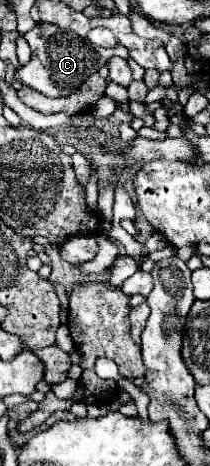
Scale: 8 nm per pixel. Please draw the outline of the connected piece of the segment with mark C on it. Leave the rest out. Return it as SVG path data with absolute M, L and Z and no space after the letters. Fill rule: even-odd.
M38 24L24 36L28 36L28 40L30 40L32 60L26 66L22 66L16 76L22 80L22 84L26 84L50 98L70 96L72 92L76 92L78 86L88 76L92 76L100 66L104 66L108 62L108 58L112 58L112 56L128 58L128 50L120 44L114 48L98 48L98 46L90 44L86 38L74 36L74 32L58 28L54 24ZM40 48L42 48L42 56L36 54Z

